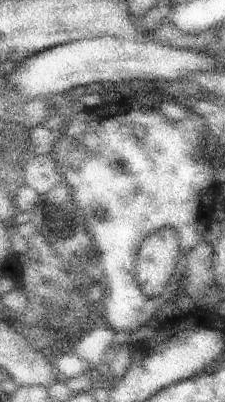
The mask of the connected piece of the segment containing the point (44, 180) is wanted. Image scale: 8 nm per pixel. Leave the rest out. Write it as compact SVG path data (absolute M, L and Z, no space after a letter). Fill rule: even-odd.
M53 154L37 156L37 158L29 156L23 178L25 178L23 184L33 188L39 196L49 194L61 182L61 174L59 174L59 168L57 168Z

